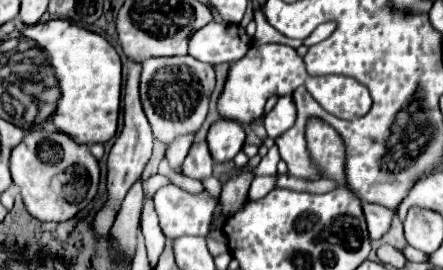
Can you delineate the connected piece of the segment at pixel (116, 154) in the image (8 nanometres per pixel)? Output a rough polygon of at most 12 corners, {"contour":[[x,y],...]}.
{"contour":[[140,64],[124,88],[124,128],[108,154],[108,200],[92,230],[108,236],[152,154],[140,104]]}

